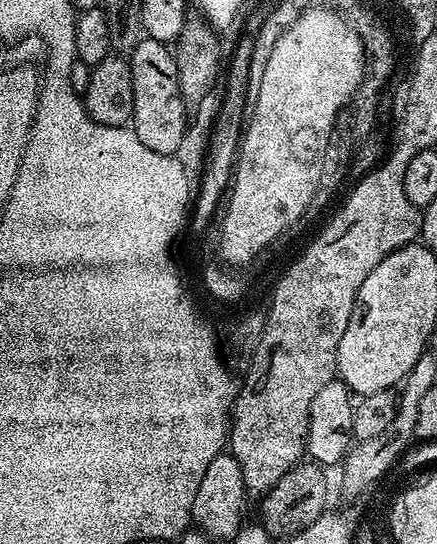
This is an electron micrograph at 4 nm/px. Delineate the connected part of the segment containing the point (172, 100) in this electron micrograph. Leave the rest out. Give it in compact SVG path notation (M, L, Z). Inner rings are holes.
M144 37L130 52L130 62L134 95L131 130L136 132L142 145L154 149L154 153L176 155L188 138L190 107L180 93L180 74L173 48L157 39Z

